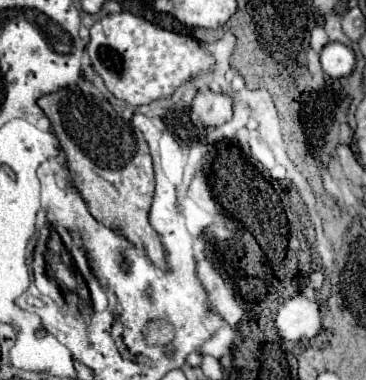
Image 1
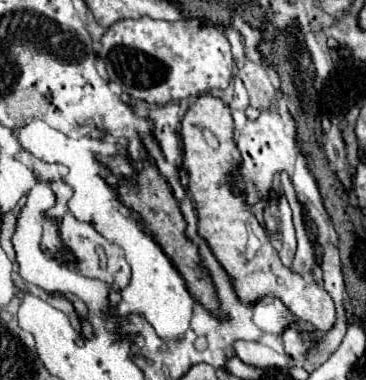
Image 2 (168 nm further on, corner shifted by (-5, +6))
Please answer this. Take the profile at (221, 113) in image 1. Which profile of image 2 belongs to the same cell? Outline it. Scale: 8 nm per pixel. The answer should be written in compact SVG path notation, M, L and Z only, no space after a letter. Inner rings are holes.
M211 94L199 96L183 116L181 136L185 150L183 168L189 174L187 186L199 214L199 236L207 242L213 256L219 260L231 284L235 284L235 294L239 300L243 300L243 304L251 304L263 296L277 296L299 320L313 324L321 332L329 330L335 322L331 296L321 286L317 286L311 276L301 276L281 264L263 226L255 220L245 202L235 198L229 190L231 182L227 172L239 162L239 152L233 142L231 108ZM203 130L207 130L217 142L209 142L211 138Z

